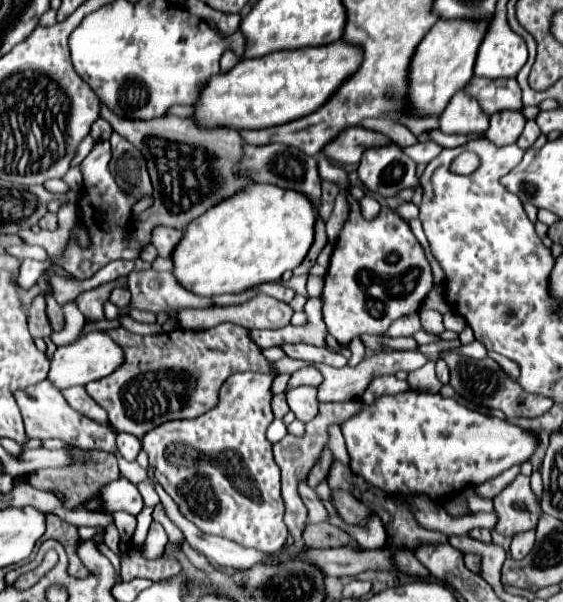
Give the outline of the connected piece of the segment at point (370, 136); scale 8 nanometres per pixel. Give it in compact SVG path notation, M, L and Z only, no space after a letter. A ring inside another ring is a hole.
M361 125L349 127L345 129L335 141L331 141L323 153L339 163L359 163L361 155L365 149L369 147L383 147L393 143L387 135L373 131L373 129L365 129Z

